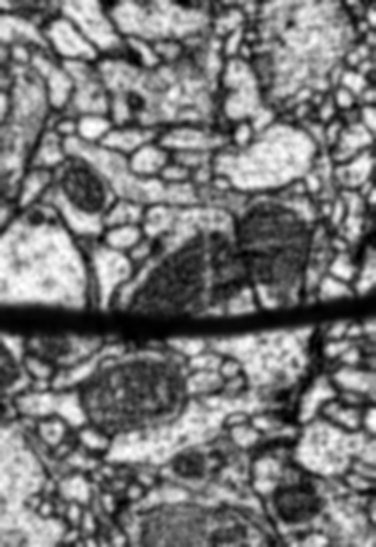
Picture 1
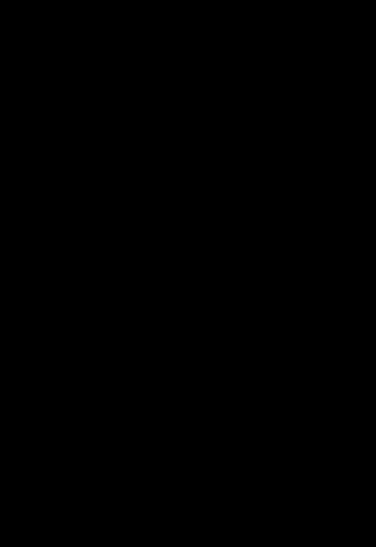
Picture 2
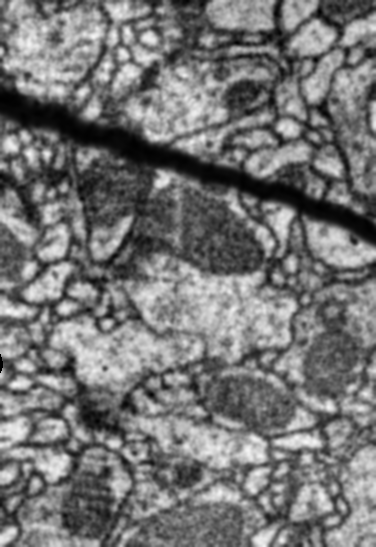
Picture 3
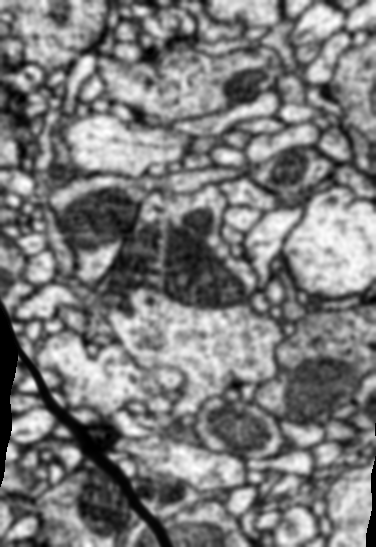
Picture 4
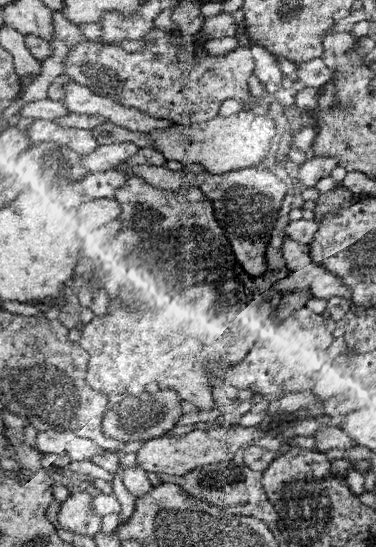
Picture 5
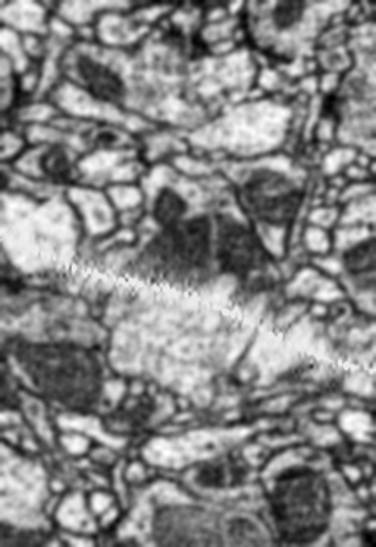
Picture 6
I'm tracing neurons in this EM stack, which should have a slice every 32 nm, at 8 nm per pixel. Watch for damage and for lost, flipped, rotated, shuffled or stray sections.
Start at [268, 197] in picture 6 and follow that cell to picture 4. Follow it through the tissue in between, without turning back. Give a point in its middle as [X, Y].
[98, 208]

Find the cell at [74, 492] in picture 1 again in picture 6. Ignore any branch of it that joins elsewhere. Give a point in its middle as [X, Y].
[73, 515]

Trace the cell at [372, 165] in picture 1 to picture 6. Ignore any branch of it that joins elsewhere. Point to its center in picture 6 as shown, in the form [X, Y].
[337, 159]

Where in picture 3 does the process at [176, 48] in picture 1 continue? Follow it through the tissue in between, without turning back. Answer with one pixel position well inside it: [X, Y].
[206, 40]

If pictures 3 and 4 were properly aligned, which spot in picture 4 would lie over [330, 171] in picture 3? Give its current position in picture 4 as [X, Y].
[332, 152]

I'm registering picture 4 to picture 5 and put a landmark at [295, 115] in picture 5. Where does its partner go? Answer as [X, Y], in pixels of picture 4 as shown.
[49, 122]

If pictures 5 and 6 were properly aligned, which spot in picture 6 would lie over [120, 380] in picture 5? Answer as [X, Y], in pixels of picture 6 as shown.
[141, 359]

